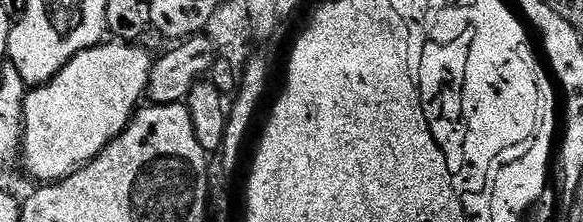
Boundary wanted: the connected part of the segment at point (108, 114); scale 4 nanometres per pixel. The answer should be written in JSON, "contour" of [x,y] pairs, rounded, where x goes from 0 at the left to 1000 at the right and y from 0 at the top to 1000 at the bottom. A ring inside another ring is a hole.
{"contour":[[[175,185],[166,207],[144,221],[142,234],[130,239],[115,284],[96,324],[93,342],[79,374],[65,387],[53,387],[43,414],[38,473],[34,486],[34,608],[38,590],[38,662],[34,644],[34,698],[38,680],[38,734],[45,748],[45,770],[58,806],[72,806],[65,815],[105,815],[115,788],[132,770],[134,757],[142,752],[148,734],[158,730],[165,703],[184,662],[190,635],[223,559],[228,536],[232,500],[237,495],[240,468],[245,459],[250,423],[250,383],[254,347],[257,342],[257,293],[261,279],[261,248],[256,248],[247,216],[237,212],[235,189],[230,185]]]}

